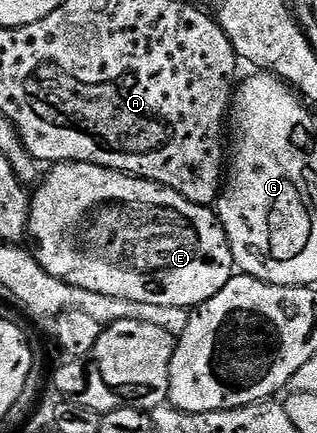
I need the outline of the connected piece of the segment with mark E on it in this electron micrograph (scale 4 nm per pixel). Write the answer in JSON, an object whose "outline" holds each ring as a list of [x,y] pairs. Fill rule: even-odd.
{"outline":[[[56,162],[48,170],[51,171],[48,174],[46,171],[42,175],[41,181],[34,187],[33,193],[30,195],[27,232],[36,260],[53,276],[65,280],[71,286],[89,288],[89,292],[97,292],[103,296],[121,296],[121,300],[138,300],[145,304],[169,304],[170,306],[198,308],[203,302],[217,296],[217,292],[221,292],[221,288],[225,288],[227,281],[236,273],[237,267],[233,260],[233,252],[229,248],[229,240],[212,207],[198,206],[185,200],[185,196],[173,192],[167,186],[158,186],[156,182],[147,182],[144,178],[123,174],[119,170],[110,170],[92,162]]]}

